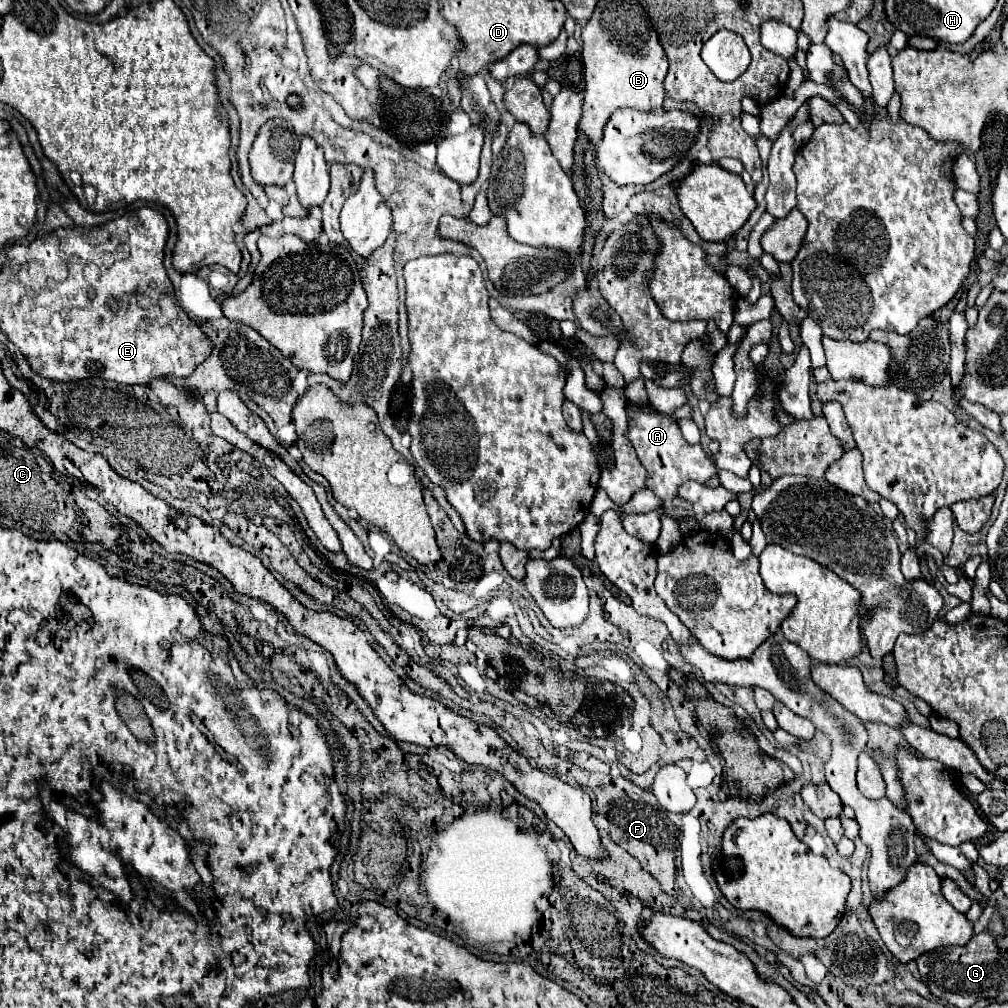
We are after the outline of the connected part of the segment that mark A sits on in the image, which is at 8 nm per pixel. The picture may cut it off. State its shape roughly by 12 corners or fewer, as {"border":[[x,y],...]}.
{"border":[[630,406],[626,438],[662,502],[716,474],[702,446],[690,446],[660,412]]}

